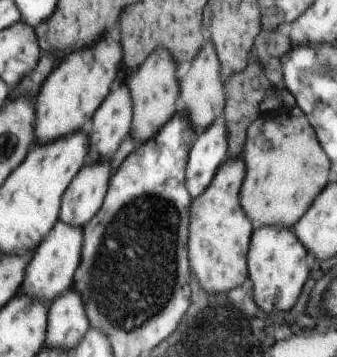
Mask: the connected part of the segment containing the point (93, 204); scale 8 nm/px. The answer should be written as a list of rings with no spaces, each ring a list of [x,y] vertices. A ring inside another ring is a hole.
[[[99,158],[87,162],[81,167],[81,174],[75,174],[77,180],[69,184],[65,200],[61,200],[61,222],[69,226],[83,226],[101,204],[109,178],[109,164]]]

